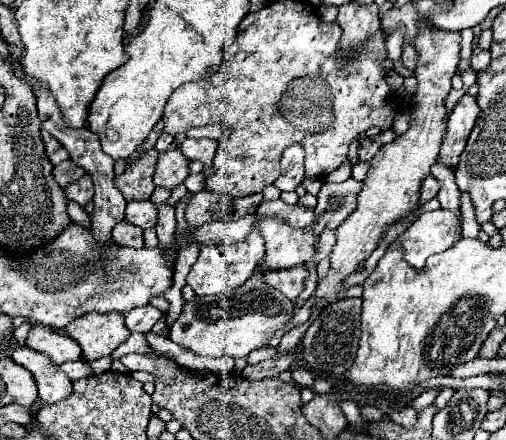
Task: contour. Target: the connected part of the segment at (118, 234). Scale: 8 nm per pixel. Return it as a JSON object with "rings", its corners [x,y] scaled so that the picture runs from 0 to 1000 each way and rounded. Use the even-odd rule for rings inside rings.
{"rings":[[[235,505],[223,523],[223,550],[231,559],[283,564],[283,523],[275,523],[275,514],[263,514],[255,505]]]}

